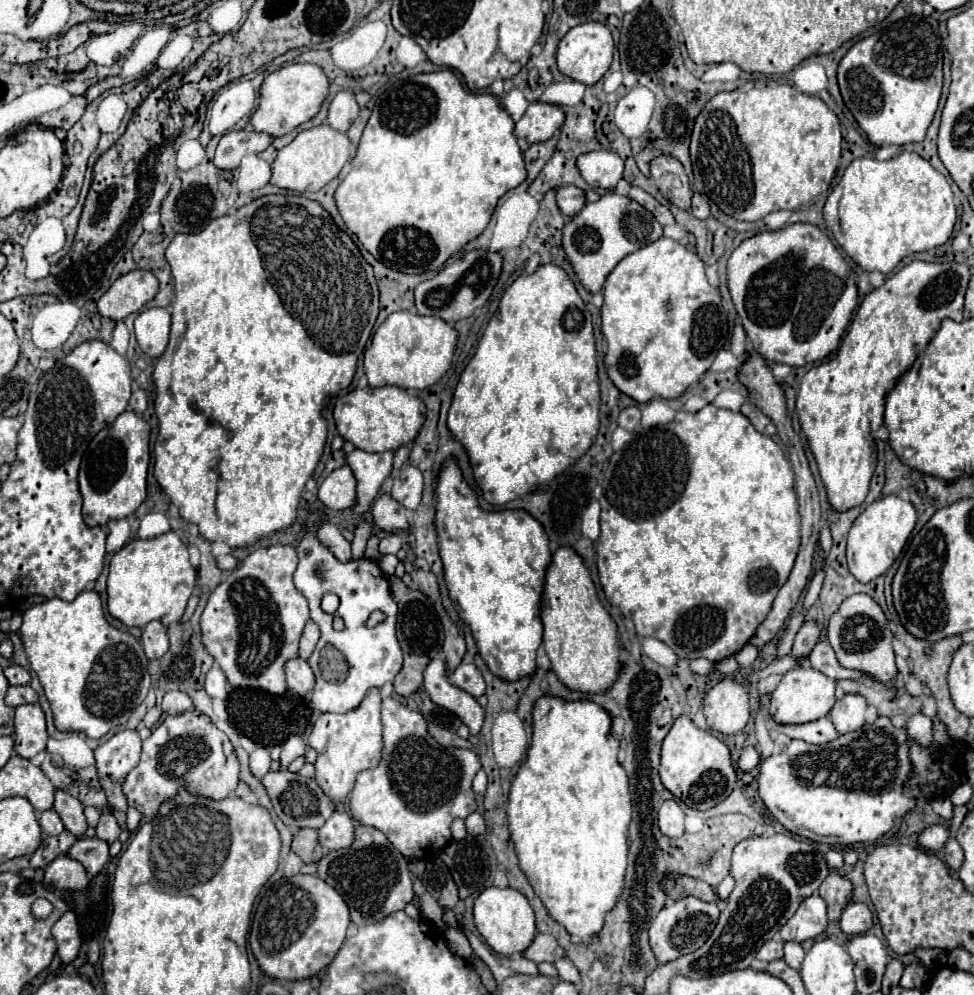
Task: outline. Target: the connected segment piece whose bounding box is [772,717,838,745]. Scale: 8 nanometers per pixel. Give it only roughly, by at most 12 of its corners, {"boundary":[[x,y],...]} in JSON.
{"boundary":[[830,717],[802,725],[772,725],[776,731],[824,745],[838,737]]}

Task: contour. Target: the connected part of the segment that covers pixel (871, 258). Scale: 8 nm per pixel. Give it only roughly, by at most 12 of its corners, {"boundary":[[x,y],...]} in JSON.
{"boundary":[[918,153],[854,159],[824,205],[866,271],[944,245],[952,189]]}

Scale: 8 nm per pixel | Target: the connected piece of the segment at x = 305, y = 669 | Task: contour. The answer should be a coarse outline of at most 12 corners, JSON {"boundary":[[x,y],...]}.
{"boundary":[[300,657],[284,663],[286,685],[298,695],[316,683],[312,669]]}

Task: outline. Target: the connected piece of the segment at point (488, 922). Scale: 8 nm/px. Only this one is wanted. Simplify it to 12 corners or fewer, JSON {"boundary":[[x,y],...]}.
{"boundary":[[488,887],[474,923],[500,955],[524,953],[536,935],[528,899]]}

